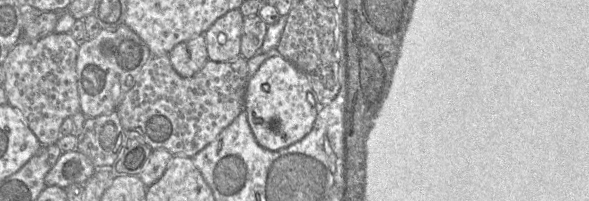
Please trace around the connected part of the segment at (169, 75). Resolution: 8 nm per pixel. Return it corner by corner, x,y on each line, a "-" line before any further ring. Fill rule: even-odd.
168,55
162,56
152,56
148,62
144,65
142,72
133,85
133,87
126,93
122,102
117,107
116,112
120,118
121,124
123,128
128,132
129,138
141,138
152,150
158,148
164,148
169,151
174,156
179,157
189,157
192,158
198,152
200,152
205,146
211,143
213,140
217,138
217,136
229,126
235,118
241,113
244,109
244,98
245,98
245,91
247,82
249,81
249,74
248,74
248,60
239,56
232,61
227,62
215,62
208,60
203,68
198,71
194,76
189,78
181,77
173,68
170,58

